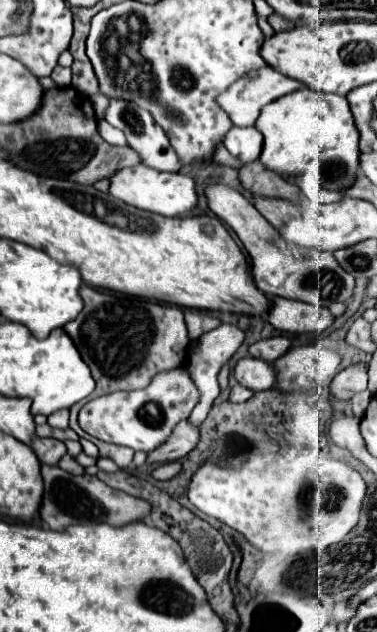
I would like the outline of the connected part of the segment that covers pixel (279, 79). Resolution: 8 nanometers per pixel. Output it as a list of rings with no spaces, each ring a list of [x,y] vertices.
[[[262,67],[258,71],[252,71],[248,75],[244,75],[242,79],[238,79],[236,83],[232,83],[228,87],[228,91],[224,91],[220,97],[218,97],[218,105],[228,113],[228,117],[232,119],[234,125],[238,127],[250,127],[256,123],[258,115],[260,115],[260,109],[288,93],[294,93],[296,89],[302,89],[304,83],[296,81],[296,79],[290,79],[286,75],[282,75],[280,71],[272,69],[272,67]]]

